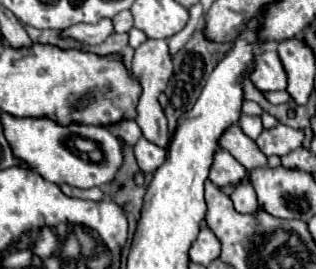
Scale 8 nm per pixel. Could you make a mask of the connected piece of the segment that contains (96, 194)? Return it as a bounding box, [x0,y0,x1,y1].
[71,187,103,201]

